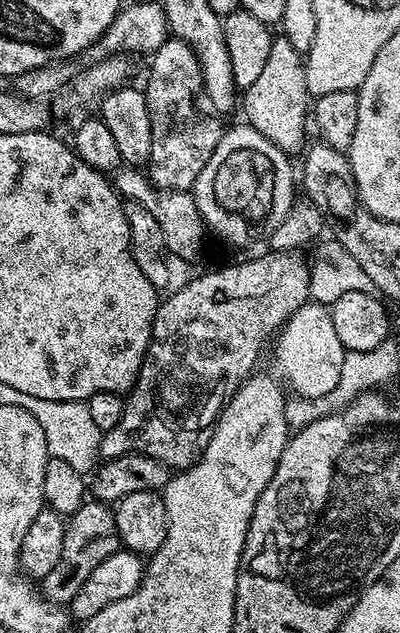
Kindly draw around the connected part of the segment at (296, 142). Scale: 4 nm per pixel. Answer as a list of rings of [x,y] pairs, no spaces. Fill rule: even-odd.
[[[281,34],[271,41],[269,59],[261,70],[261,75],[253,81],[241,96],[241,108],[246,123],[257,129],[262,136],[269,138],[273,146],[282,152],[302,153],[308,143],[309,93],[307,91],[307,66],[304,53],[293,50],[293,45]]]

